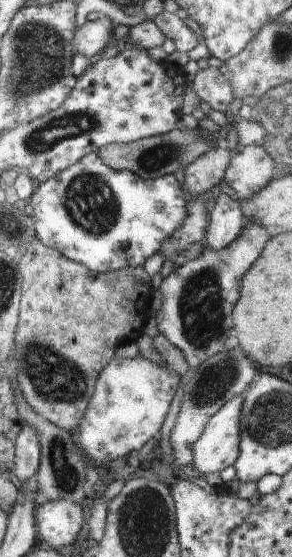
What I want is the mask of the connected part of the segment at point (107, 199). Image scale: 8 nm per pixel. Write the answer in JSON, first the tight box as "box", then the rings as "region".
{"box":[31,152,185,274],"region":[[[96,152],[40,183],[31,198],[36,238],[45,247],[56,249],[96,274],[143,267],[150,257],[159,253],[163,241],[172,236],[185,217],[185,191],[173,174],[141,179],[130,171],[107,167]]]}

